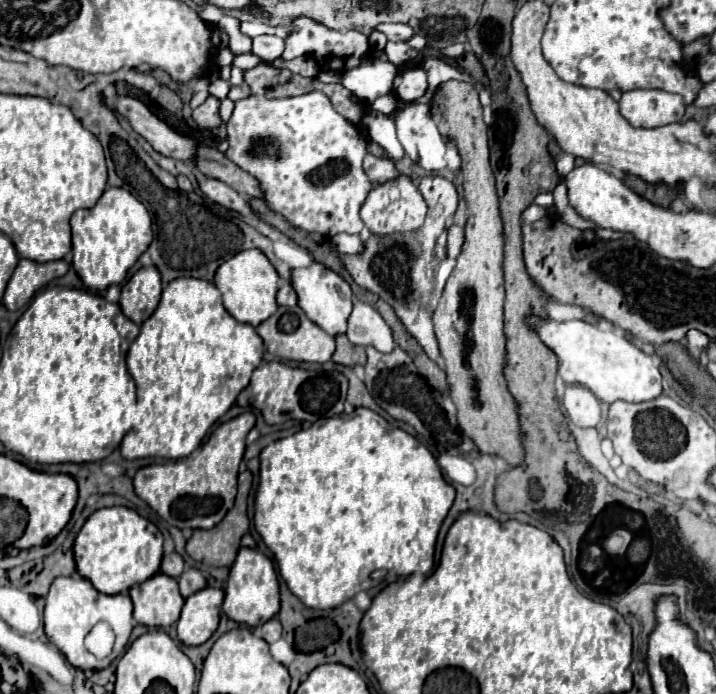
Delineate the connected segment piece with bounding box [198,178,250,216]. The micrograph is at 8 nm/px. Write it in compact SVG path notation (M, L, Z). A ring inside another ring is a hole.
M200 178L198 180L198 186L200 190L216 204L228 208L228 210L236 210L240 212L242 216L246 216L250 212L250 206L248 206L248 198L238 194L234 188L230 188L228 184L220 182L220 180L214 180L214 178Z

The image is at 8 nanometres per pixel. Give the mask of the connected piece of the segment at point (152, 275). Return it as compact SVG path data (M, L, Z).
M142 266L124 284L118 304L132 322L142 324L156 310L160 302L160 294L162 294L160 272L156 272L156 266L148 266L148 268Z

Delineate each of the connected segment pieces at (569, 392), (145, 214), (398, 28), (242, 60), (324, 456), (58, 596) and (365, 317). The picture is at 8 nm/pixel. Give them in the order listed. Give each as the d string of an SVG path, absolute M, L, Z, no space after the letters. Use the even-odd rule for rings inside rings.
M566 386L564 408L568 418L580 428L596 428L602 416L598 398L584 386Z
M106 188L94 208L76 210L72 214L70 226L72 233L71 252L73 256L71 265L76 270L76 274L80 276L80 280L84 282L84 286L90 288L90 290L96 290L96 292L102 292L102 290L106 290L112 284L120 284L126 278L128 268L134 266L134 262L140 258L140 254L152 242L152 220L150 220L150 213L142 202L138 202L124 188Z
M380 24L376 30L384 32L392 42L406 42L414 36L414 30L408 24Z
M248 52L248 54L240 54L240 56L236 56L232 64L238 66L238 68L242 68L242 70L250 70L250 68L254 68L256 64L260 64L260 58L254 56L252 52Z
M356 408L352 414L316 420L312 426L308 426L288 438L276 440L260 452L260 482L258 482L258 490L256 490L256 502L254 502L254 526L256 526L256 532L262 536L264 544L274 554L280 576L286 582L288 590L294 596L298 596L306 606L316 608L316 610L326 610L326 608L336 608L336 606L344 604L358 592L370 590L372 586L380 584L382 580L392 582L396 576L408 576L408 574L416 574L416 572L428 574L434 566L436 536L438 536L440 524L446 518L452 502L454 502L454 488L444 480L444 476L436 464L436 458L424 444L420 444L412 434L404 432L402 428L390 426L374 410Z
M56 578L50 586L46 608L44 608L44 632L46 636L56 642L72 642L72 666L80 670L100 670L106 668L114 658L118 658L130 638L132 632L132 600L128 594L114 594L106 596L98 592L88 580L84 578ZM100 620L110 622L110 626L116 632L116 644L108 658L96 660L94 654L90 654L84 646L86 634L92 630L92 626Z
M356 302L352 316L348 320L348 340L358 346L374 346L378 352L394 352L398 346L394 340L392 328L384 322L384 318L364 302Z

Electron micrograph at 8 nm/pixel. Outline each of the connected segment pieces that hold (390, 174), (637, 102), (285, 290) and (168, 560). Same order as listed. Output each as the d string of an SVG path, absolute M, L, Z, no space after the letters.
M366 154L366 158L364 158L364 172L372 184L386 182L386 180L392 180L398 176L394 162L390 162L388 158L376 158L372 154Z
M630 90L618 104L622 116L636 128L658 128L684 118L682 96L664 90Z
M284 282L280 286L280 290L278 290L278 304L280 306L296 306L298 304L298 296L296 296L296 292L294 292L290 282Z
M176 552L166 554L166 556L162 558L162 566L160 566L160 572L162 572L162 574L172 576L172 578L178 578L178 576L182 574L182 570L184 570L184 560L182 560Z

